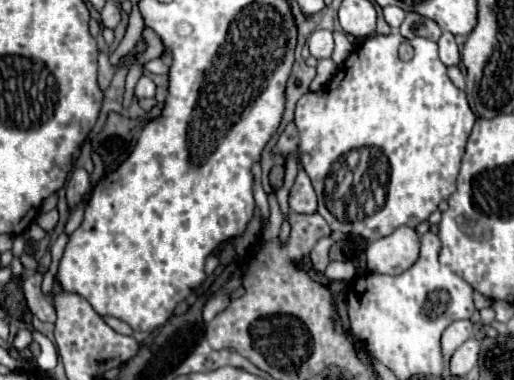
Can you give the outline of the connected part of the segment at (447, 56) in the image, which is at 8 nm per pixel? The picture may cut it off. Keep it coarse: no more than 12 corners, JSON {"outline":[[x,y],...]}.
{"outline":[[442,32],[438,40],[440,60],[446,66],[460,64],[454,34]]}

